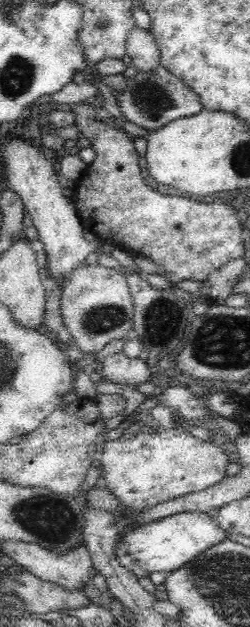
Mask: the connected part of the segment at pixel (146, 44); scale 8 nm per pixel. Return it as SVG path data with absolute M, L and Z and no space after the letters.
M136 26L129 32L125 46L126 54L132 58L137 69L143 73L151 73L161 65L159 47L149 30Z

